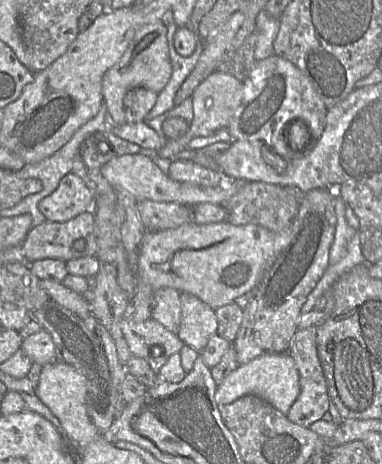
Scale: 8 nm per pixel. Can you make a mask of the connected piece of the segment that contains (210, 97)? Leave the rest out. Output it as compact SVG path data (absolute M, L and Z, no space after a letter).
M215 72L207 77L193 92L193 120L187 133L177 139L168 139L165 145L156 151L162 158L174 157L188 148L188 143L195 137L207 137L220 129L227 128L239 108L243 98L243 82L234 76Z

